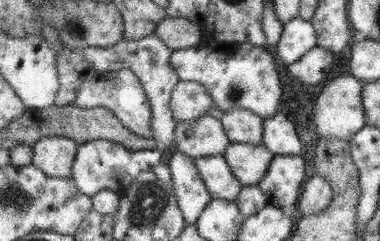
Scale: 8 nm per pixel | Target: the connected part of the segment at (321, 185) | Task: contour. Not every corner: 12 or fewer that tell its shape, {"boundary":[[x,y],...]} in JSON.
{"boundary":[[312,176],[299,197],[304,216],[331,205],[333,192],[323,176]]}

